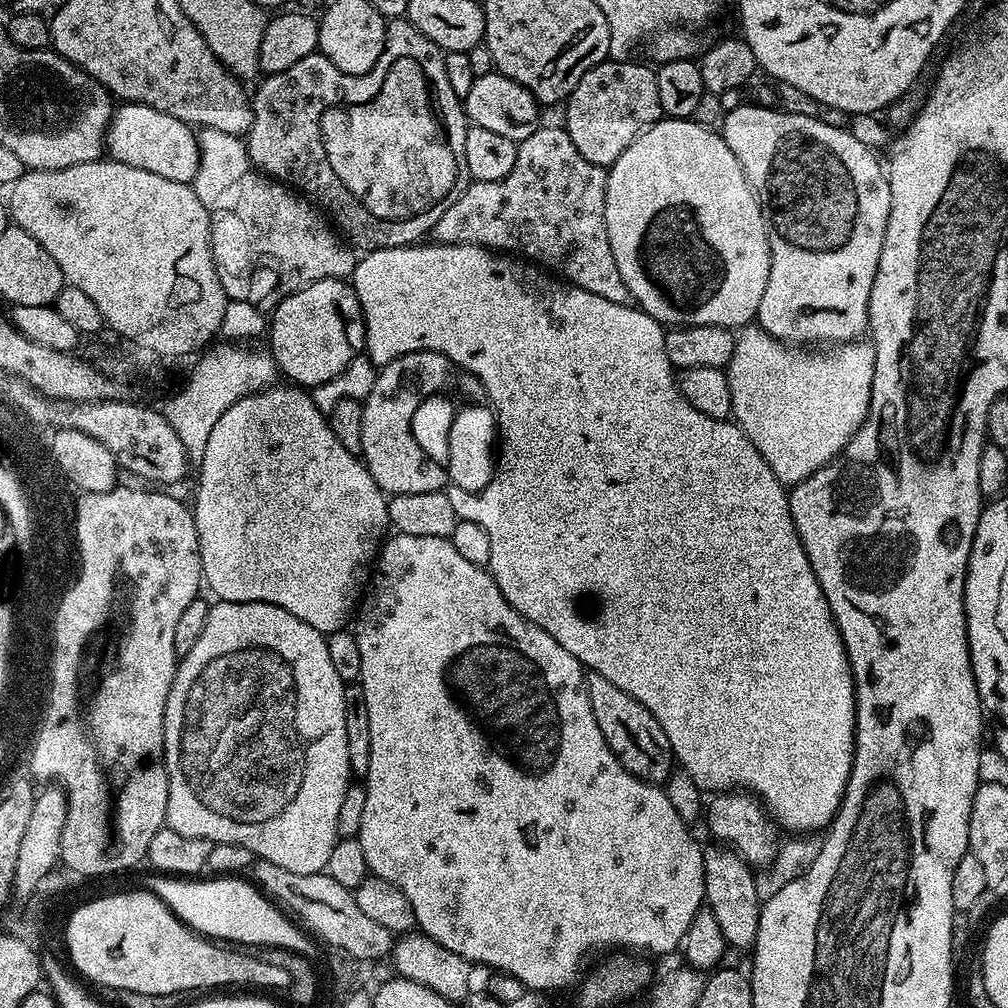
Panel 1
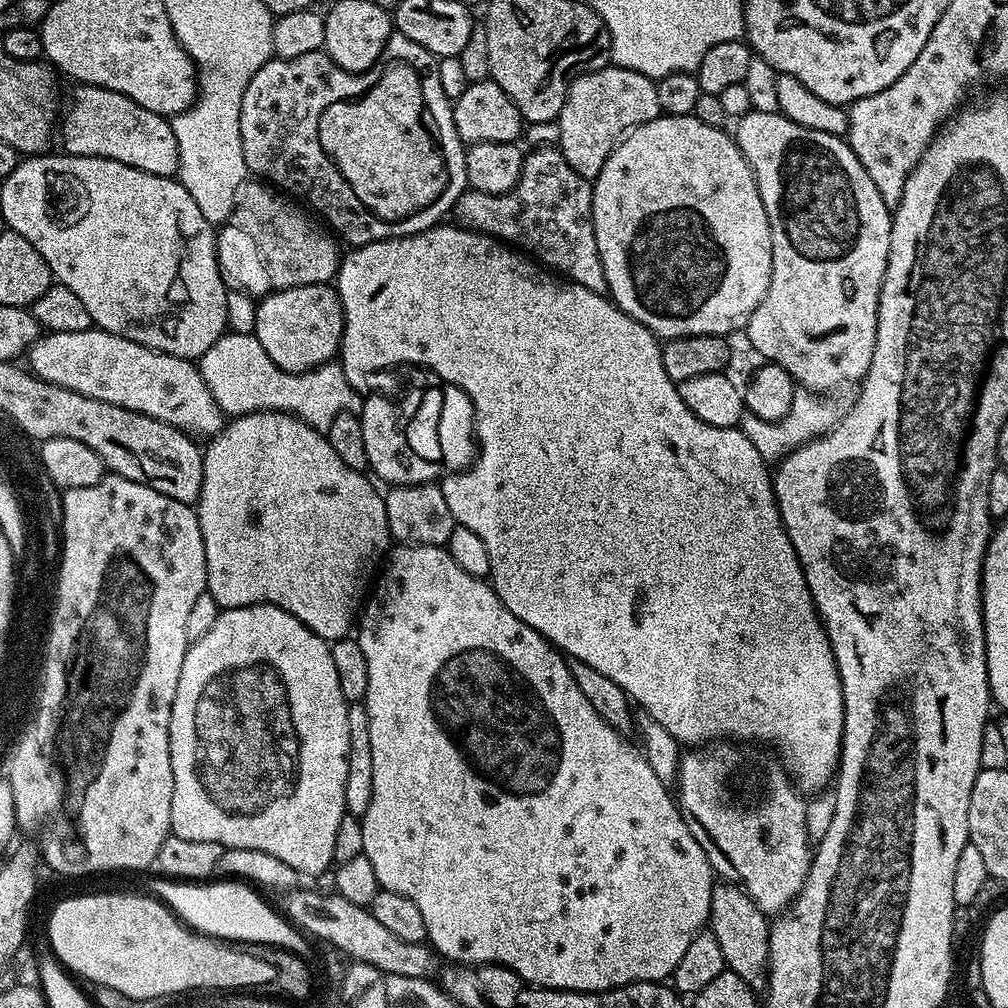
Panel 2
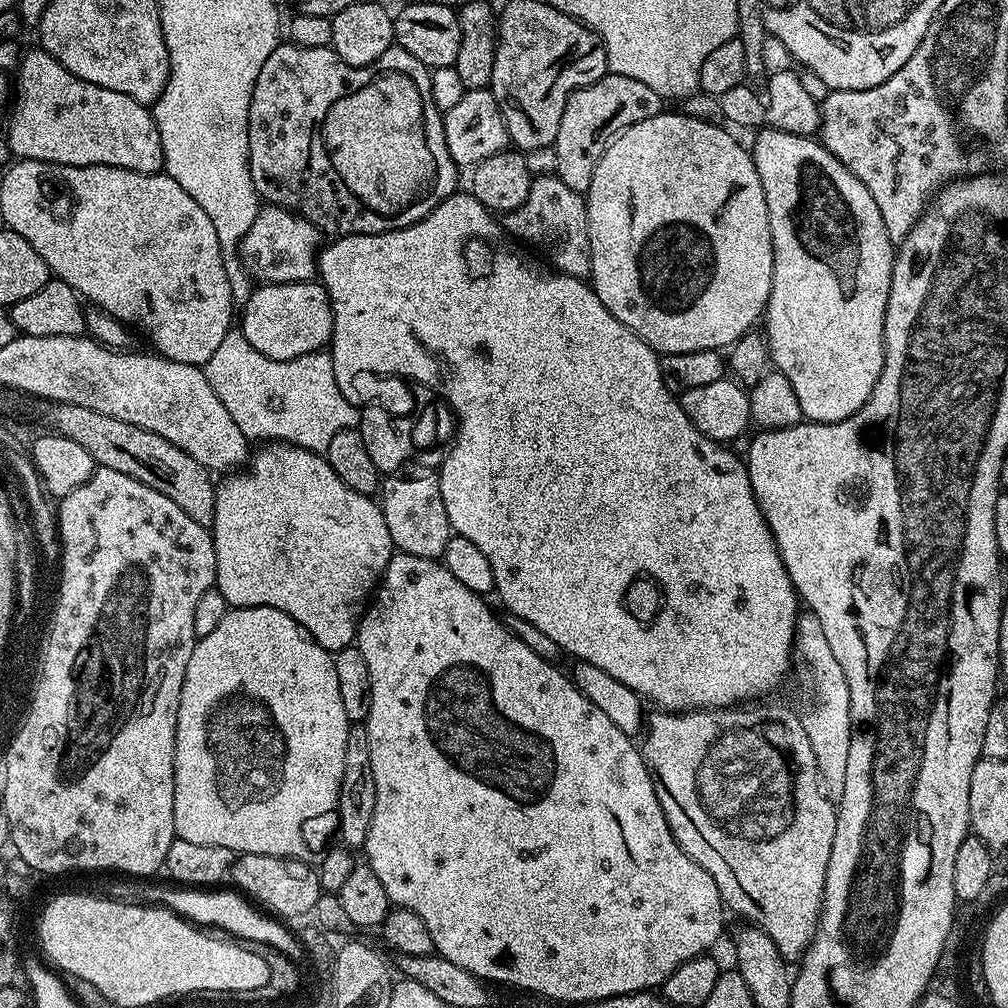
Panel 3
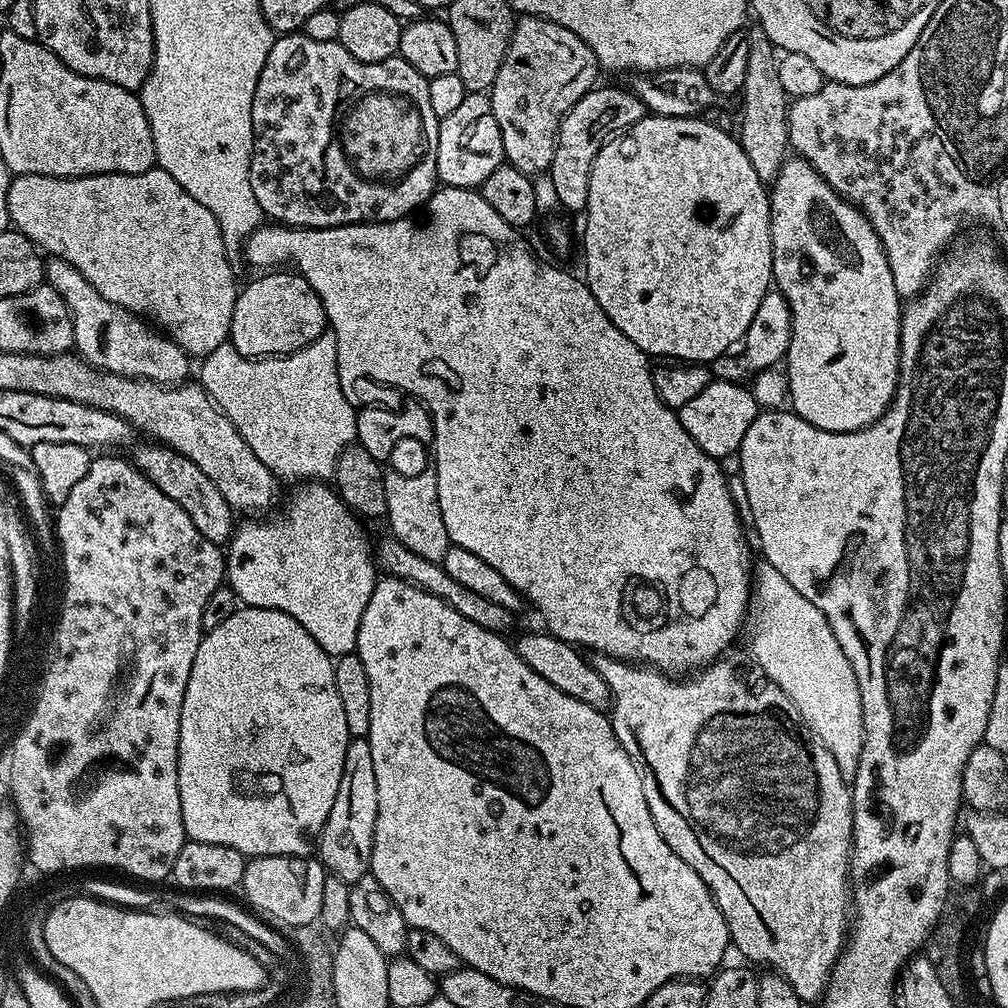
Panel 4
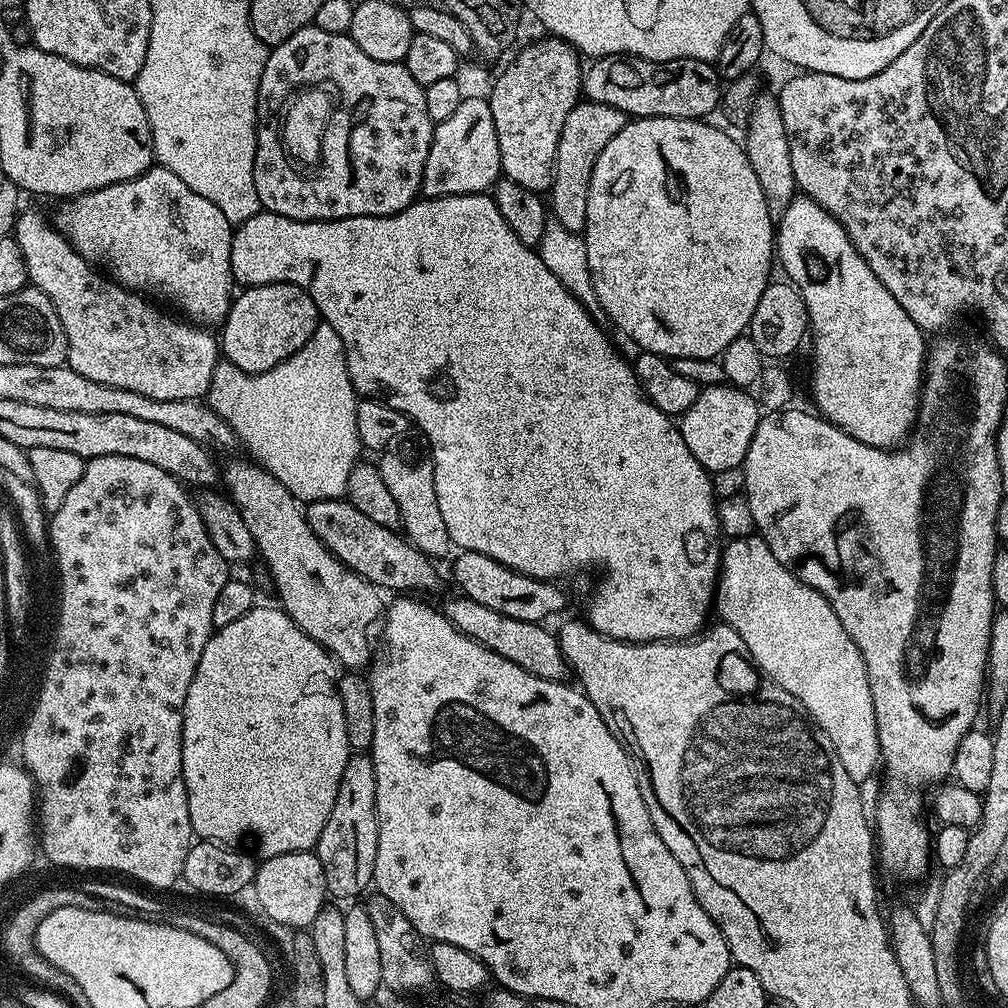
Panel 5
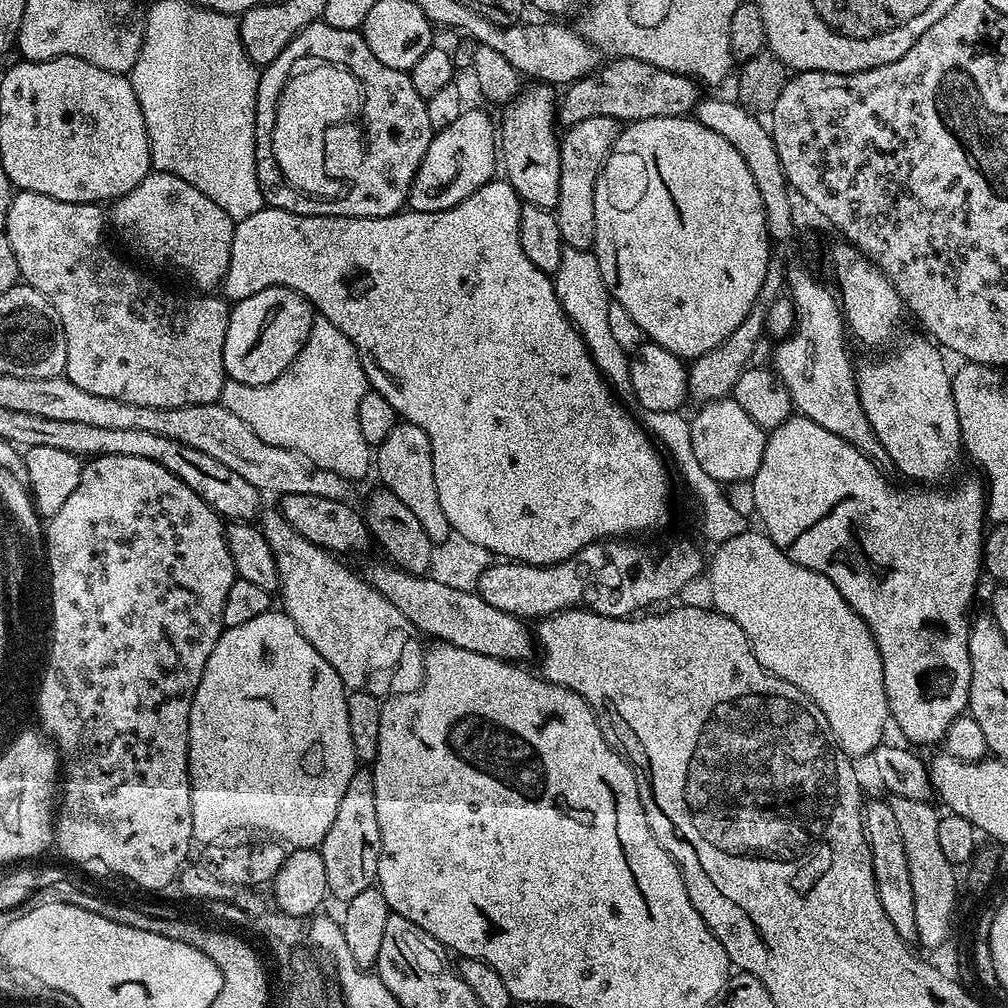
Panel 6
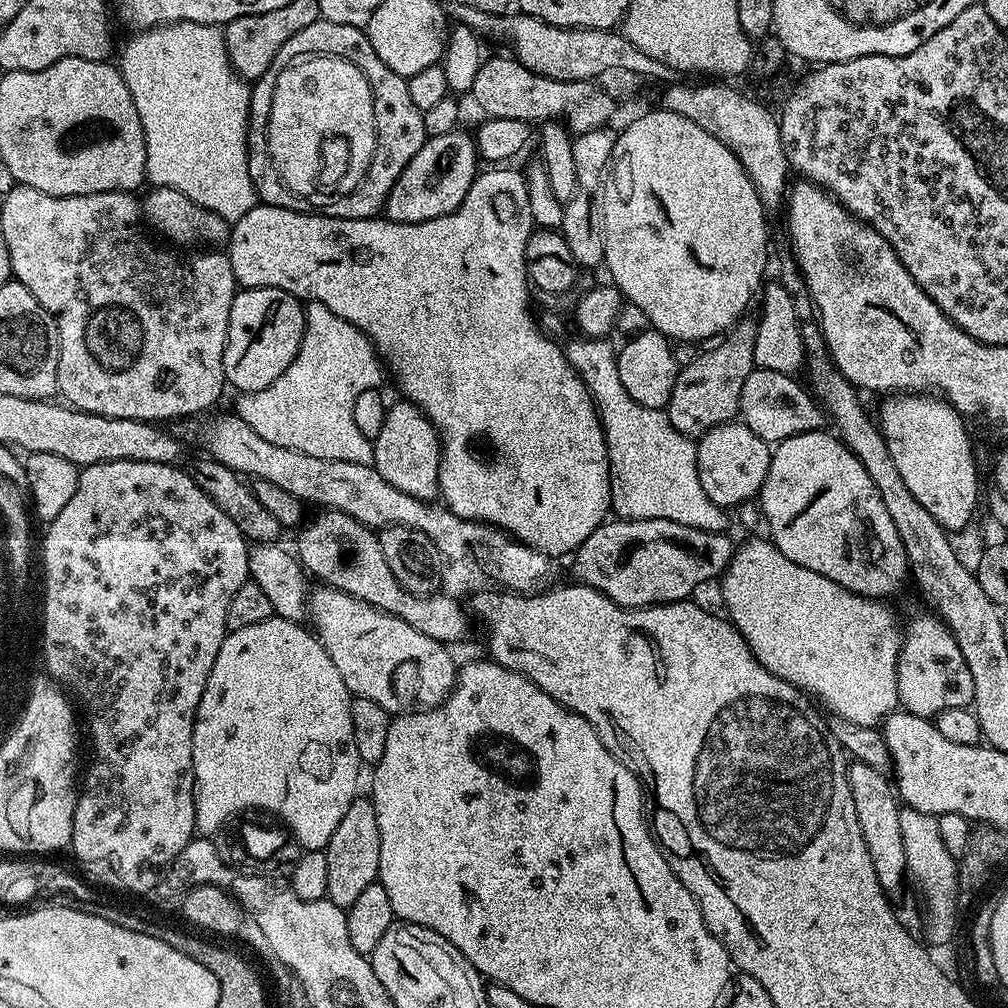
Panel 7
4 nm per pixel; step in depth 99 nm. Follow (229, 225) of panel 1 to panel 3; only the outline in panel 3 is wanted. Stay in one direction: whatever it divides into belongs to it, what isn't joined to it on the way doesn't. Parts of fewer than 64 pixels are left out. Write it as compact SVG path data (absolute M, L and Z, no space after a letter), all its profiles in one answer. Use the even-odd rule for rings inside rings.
M261 207L254 226L238 249L249 273L269 284L293 284L312 280L318 272L318 257L322 247L322 233L304 216L297 216L287 208ZM321 239L321 240L320 240ZM257 272L257 273L256 273Z

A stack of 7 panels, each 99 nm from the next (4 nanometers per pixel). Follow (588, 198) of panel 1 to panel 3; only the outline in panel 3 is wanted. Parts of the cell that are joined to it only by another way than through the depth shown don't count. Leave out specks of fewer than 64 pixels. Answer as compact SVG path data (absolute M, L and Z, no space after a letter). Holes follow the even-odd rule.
M537 175L532 181L526 202L522 202L518 210L503 213L502 223L509 236L523 242L529 249L537 248L532 250L539 253L555 271L565 272L579 280L591 277L590 226L585 197L570 190L570 186L566 186L566 182L559 180L556 175Z

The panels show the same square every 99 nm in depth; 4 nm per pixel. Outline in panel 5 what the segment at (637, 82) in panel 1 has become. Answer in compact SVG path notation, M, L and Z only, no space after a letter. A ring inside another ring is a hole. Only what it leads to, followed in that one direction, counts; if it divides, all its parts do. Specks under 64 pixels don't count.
M585 99L566 114L562 134L558 138L558 154L554 162L554 178L550 189L550 212L566 230L583 233L586 222L586 202L590 198L590 178L598 162L598 154L606 150L606 142L614 138L629 123L630 117L622 110L602 102Z

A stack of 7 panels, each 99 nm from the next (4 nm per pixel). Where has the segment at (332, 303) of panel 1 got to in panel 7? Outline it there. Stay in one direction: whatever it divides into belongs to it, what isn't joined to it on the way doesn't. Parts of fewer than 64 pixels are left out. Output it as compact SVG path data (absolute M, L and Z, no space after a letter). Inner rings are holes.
M244 288L237 291L234 306L230 306L230 326L224 351L224 379L237 389L237 393L266 390L282 370L286 370L294 362L304 337L304 309L299 296L290 294L281 288Z

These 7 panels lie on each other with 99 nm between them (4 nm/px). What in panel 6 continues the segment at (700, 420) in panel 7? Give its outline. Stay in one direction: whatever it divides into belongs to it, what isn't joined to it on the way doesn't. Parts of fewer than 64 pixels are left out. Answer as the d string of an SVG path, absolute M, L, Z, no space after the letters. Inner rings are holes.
M776 248L769 253L766 275L762 280L762 287L758 290L754 306L750 308L750 313L742 320L741 325L734 330L733 334L724 343L720 343L714 350L705 355L697 357L691 363L688 371L688 391L691 399L696 402L707 402L710 400L723 399L731 393L731 390L747 366L751 363L751 358L756 349L757 342L762 339L765 333L765 320L767 310L781 295L785 287L785 270L788 258L782 254L782 250Z

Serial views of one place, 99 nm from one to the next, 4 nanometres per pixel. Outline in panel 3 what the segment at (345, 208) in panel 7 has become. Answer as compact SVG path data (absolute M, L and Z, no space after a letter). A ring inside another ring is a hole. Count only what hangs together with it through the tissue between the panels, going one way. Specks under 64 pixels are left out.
M281 42L266 58L262 71L258 73L258 82L254 82L254 94L250 98L250 118L248 119L248 165L250 178L254 182L254 190L261 201L277 208L287 208L297 216L304 216L315 224L324 234L336 236L353 236L354 234L378 234L410 226L434 206L438 206L447 196L457 191L456 172L458 165L450 158L450 150L446 146L444 133L444 117L434 106L434 94L430 94L431 71L414 58L414 54L406 54L399 46L393 46L382 54L374 63L361 68L342 62L342 58L331 47L299 48L291 42Z

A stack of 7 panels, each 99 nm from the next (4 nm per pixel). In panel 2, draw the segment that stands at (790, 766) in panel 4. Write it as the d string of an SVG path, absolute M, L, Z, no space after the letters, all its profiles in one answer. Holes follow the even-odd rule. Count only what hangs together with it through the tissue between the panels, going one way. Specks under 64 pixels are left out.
M713 742L707 746L693 747L681 755L680 770L678 773L678 789L679 788L680 796L678 792L678 807L680 816L686 822L690 834L694 834L698 846L702 846L702 850L710 862L713 873L715 873L721 881L740 885L740 887L748 893L748 897L766 914L783 913L785 909L791 905L792 901L796 899L797 894L803 890L814 855L814 848L810 843L808 826L806 824L806 816L808 814L806 800L800 789L796 787L792 777L789 776L788 769L784 767L783 763L781 763L771 751L765 750L763 747L753 746L748 742Z

